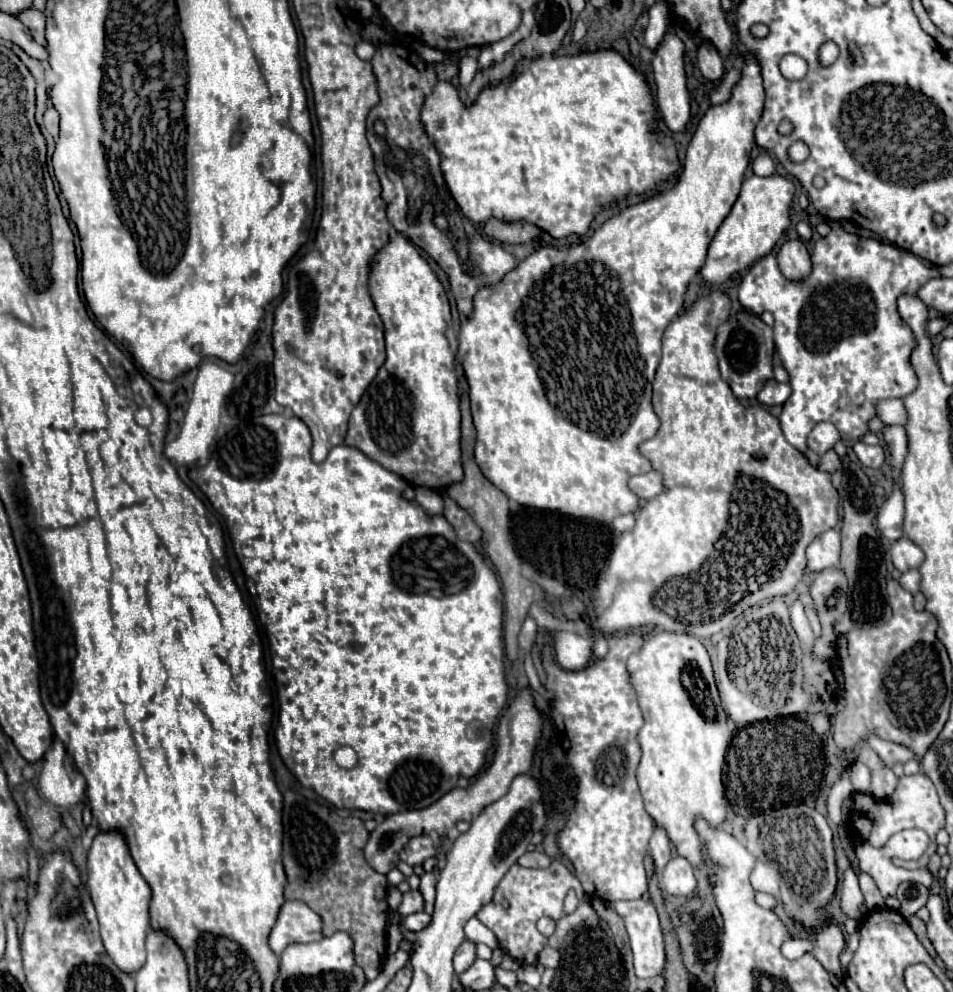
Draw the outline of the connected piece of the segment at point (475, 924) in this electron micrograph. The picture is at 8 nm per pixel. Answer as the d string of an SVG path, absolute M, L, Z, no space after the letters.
M471 917L471 919L467 921L467 925L465 925L465 935L467 935L467 939L471 939L471 941L475 941L475 943L485 943L485 945L491 947L491 949L497 949L497 947L499 947L495 933L493 933L489 927L485 927L477 917Z

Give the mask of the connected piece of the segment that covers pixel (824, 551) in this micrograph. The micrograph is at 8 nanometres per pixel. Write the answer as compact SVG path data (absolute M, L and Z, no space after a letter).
M829 531L821 533L819 537L813 539L813 543L807 547L807 569L809 571L823 571L829 569L829 565L839 563L839 537L829 539Z

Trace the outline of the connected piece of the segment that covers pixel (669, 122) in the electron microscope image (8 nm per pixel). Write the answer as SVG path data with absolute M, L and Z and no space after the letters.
M667 31L661 39L661 45L653 51L653 77L657 85L657 105L661 105L661 117L671 133L683 133L689 121L689 91L685 85L685 65L683 65L683 41Z

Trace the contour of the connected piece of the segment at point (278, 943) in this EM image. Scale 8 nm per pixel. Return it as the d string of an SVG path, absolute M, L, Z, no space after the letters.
M285 901L269 935L271 951L279 955L289 943L309 943L319 939L323 939L321 917L303 901Z

